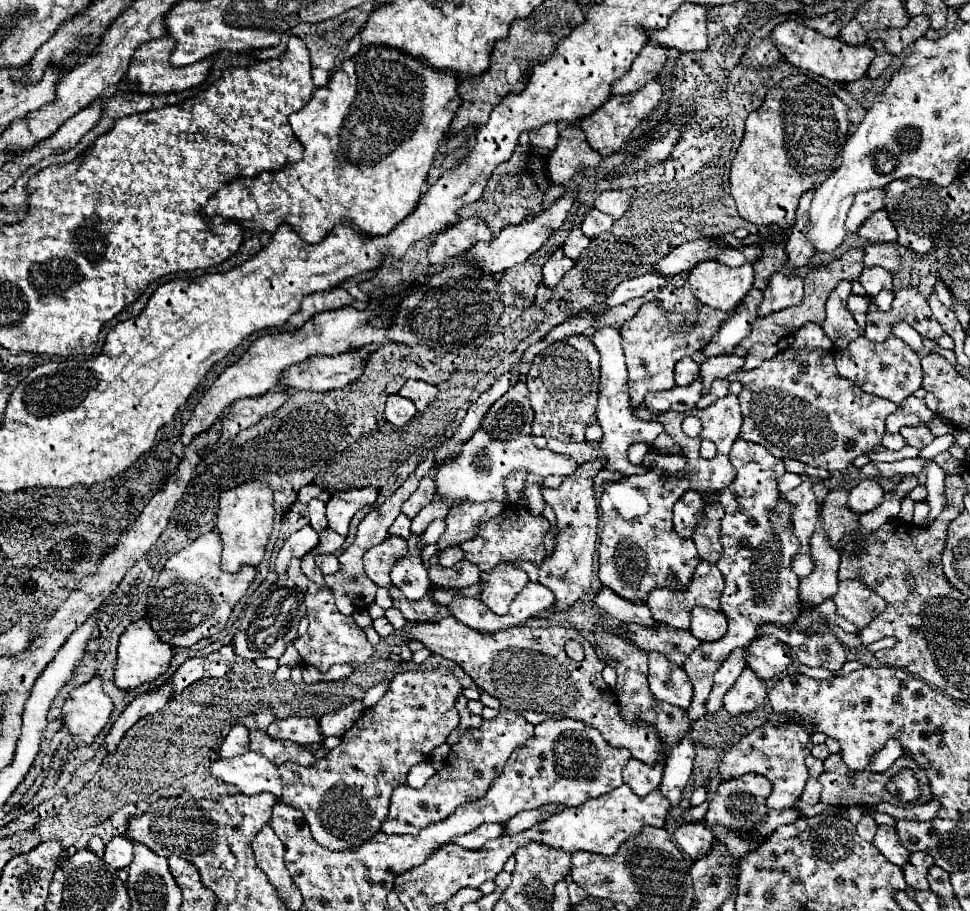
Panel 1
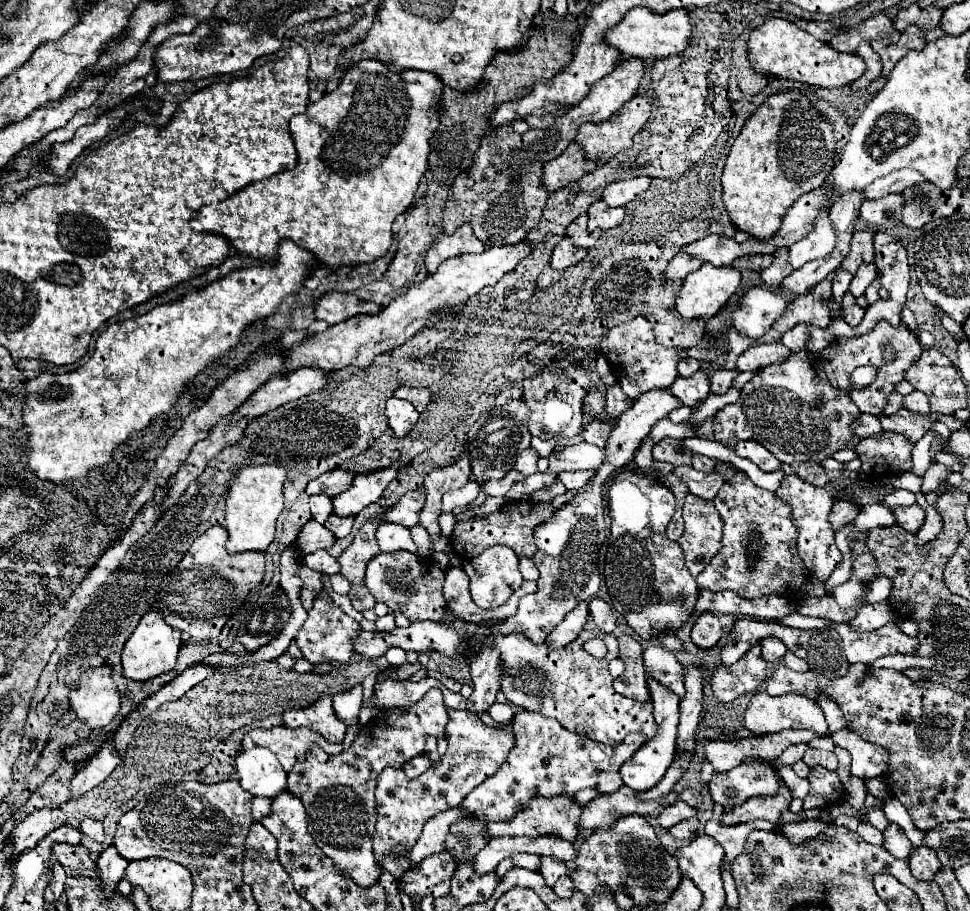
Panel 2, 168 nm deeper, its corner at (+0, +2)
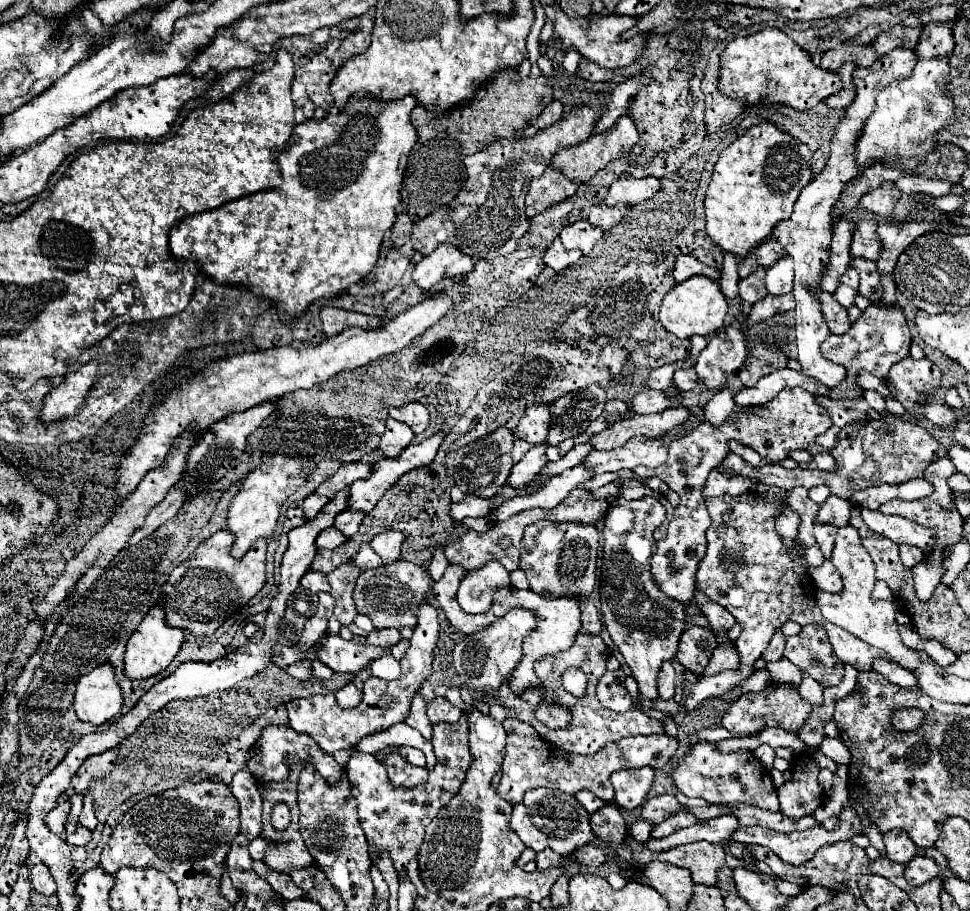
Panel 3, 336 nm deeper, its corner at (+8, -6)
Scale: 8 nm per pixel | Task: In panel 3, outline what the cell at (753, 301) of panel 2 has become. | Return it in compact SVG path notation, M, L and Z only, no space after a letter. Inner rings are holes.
M733 321L727 329L715 333L701 351L695 363L697 377L709 389L721 389L727 383L727 377L743 367L747 355L749 347L745 329L739 321Z

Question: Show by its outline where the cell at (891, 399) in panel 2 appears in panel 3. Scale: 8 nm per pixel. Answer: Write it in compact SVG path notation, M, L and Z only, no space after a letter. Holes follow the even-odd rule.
M865 391L865 401L879 413L885 411L885 399L877 391Z

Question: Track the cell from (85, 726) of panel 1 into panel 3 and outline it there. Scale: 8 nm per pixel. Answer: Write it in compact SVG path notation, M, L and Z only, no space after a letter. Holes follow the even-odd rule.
M109 663L99 665L97 669L93 669L77 681L73 707L81 721L99 727L117 717L121 705L123 695L113 677L113 667Z

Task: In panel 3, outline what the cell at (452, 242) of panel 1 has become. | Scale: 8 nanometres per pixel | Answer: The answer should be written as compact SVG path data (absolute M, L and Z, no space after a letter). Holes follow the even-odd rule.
M443 243L431 255L423 257L421 263L415 265L413 281L421 289L429 291L441 279L465 275L465 273L473 271L473 267L475 267L475 263L473 263L473 259L469 255L465 255L459 249L455 249L455 245Z

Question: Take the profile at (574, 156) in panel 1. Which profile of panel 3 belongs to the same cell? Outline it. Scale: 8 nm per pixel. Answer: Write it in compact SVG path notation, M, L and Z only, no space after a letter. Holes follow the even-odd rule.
M549 165L545 169L545 173L539 179L531 181L531 185L529 185L529 193L525 199L527 217L535 217L549 205L571 197L577 191L577 187L579 187L579 181L571 181L571 179L563 177L563 173L559 173L559 169Z

